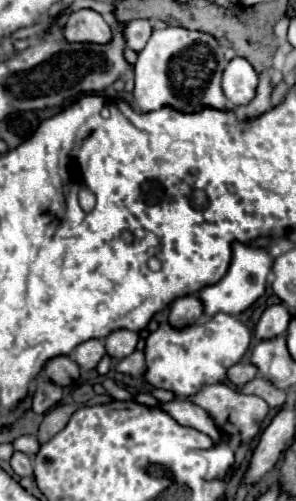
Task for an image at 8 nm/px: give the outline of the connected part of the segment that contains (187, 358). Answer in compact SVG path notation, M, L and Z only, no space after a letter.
M218 312L204 324L188 326L182 330L174 330L170 324L162 324L146 340L146 382L154 388L172 390L176 396L186 398L194 394L194 390L198 390L198 386L202 384L222 382L226 378L226 370L240 362L248 346L248 328L238 318L224 312Z

